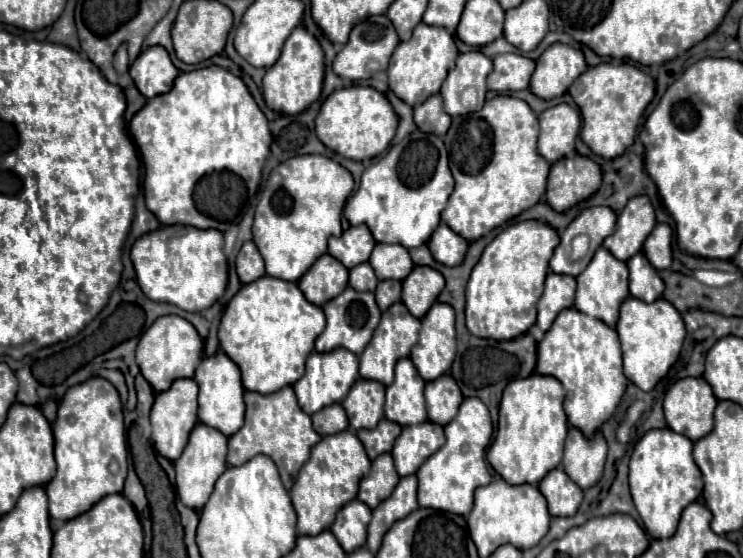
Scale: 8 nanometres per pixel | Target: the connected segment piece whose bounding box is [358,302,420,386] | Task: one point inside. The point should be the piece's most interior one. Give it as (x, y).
(398, 330)

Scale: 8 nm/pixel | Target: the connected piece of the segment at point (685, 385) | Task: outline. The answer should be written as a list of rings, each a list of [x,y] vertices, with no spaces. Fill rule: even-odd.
[[[684,378],[666,392],[664,416],[674,432],[696,442],[714,428],[716,404],[718,400],[704,378]]]

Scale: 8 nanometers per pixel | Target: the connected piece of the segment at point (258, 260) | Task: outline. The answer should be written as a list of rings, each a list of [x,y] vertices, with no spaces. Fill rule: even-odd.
[[[244,242],[244,246],[240,248],[240,252],[236,256],[236,272],[238,272],[242,284],[250,284],[266,274],[264,260],[254,242]]]

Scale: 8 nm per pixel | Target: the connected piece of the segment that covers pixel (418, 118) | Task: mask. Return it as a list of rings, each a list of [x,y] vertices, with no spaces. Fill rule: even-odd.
[[[434,94],[422,106],[414,106],[414,122],[422,132],[444,136],[450,128],[450,116],[444,112],[442,96]]]

